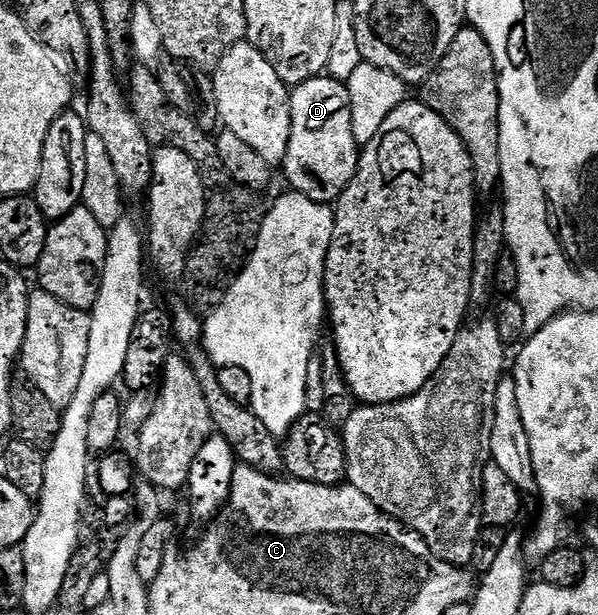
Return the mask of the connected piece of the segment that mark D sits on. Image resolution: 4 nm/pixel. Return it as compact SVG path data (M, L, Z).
M330 76L310 78L290 91L292 131L281 171L292 191L314 202L334 203L353 180L361 147L353 136L353 112L344 83Z

